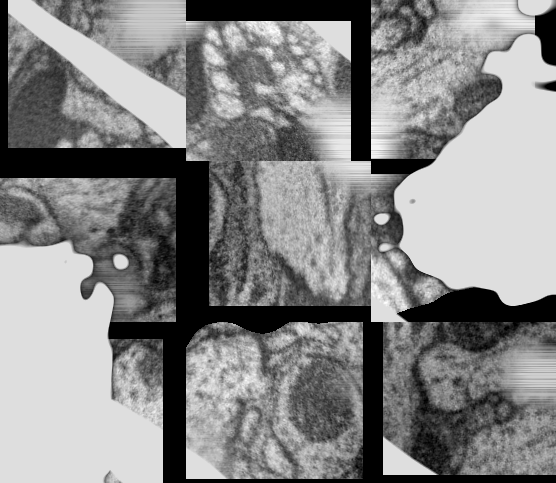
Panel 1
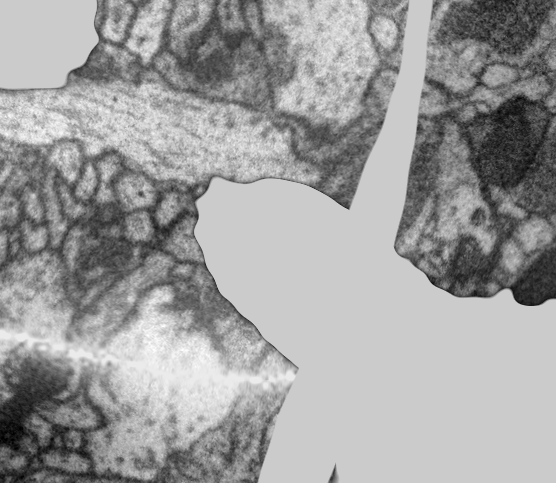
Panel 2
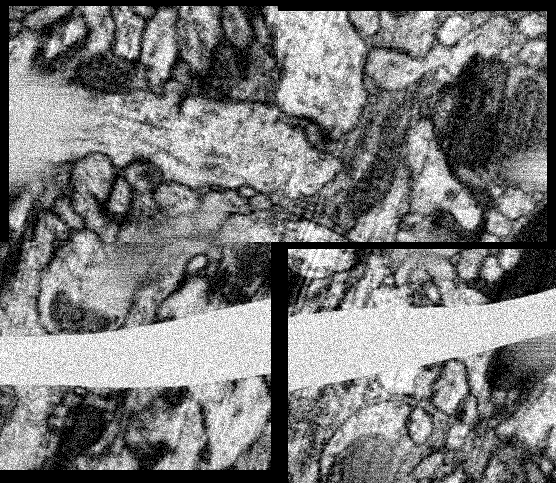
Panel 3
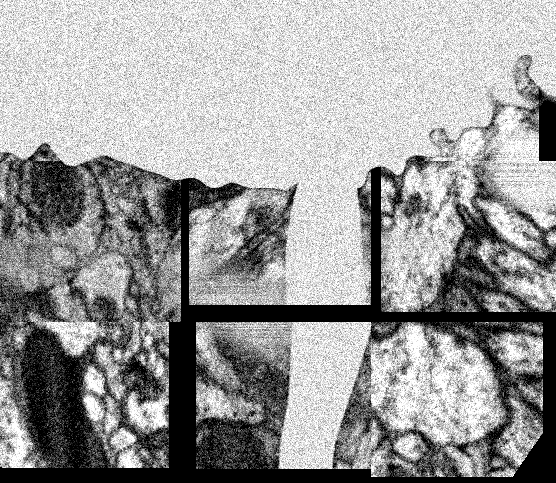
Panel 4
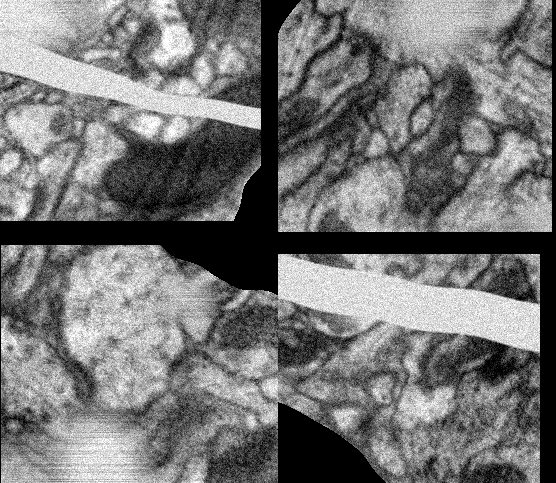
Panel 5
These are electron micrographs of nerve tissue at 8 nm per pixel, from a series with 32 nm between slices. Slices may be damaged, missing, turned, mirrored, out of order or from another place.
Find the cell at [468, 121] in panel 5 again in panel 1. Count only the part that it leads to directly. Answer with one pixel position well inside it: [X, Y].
[388, 32]

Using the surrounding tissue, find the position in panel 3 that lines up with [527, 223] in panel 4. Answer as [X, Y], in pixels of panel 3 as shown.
[147, 40]

